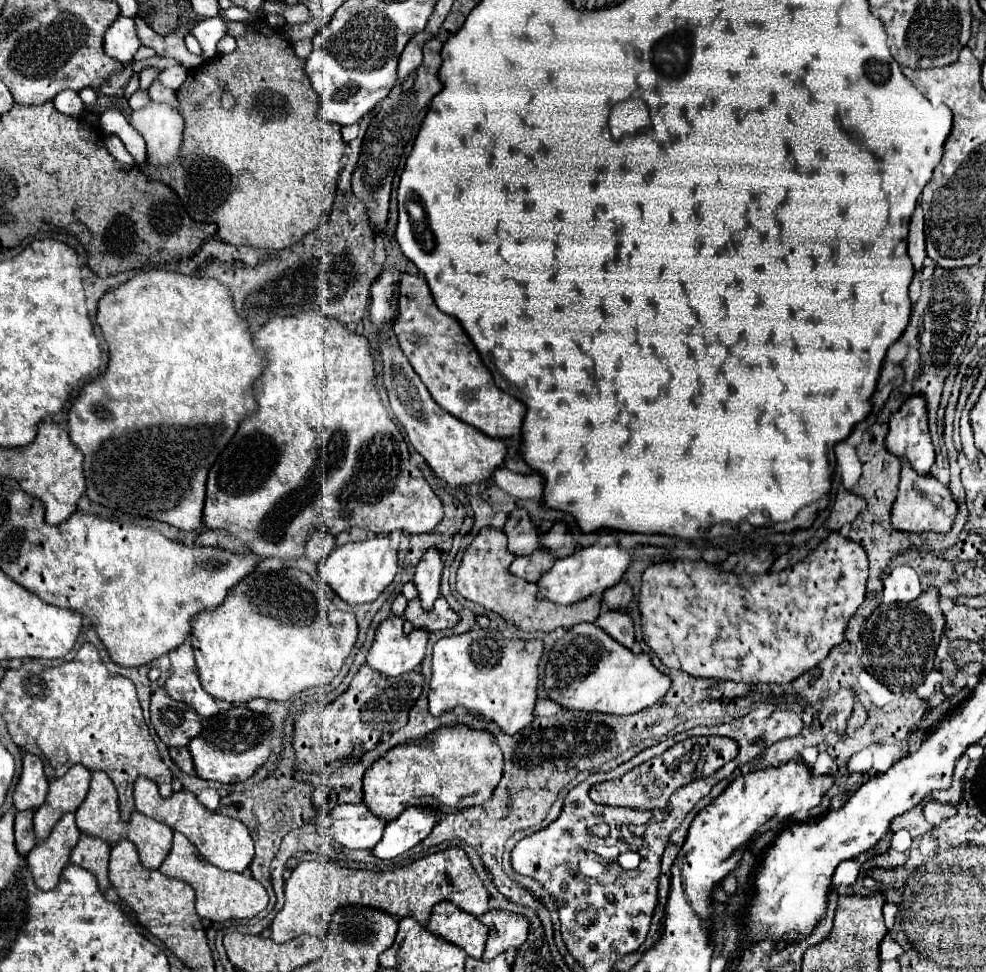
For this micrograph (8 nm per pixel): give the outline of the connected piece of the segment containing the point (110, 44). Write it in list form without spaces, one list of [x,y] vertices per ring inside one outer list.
[[[118,16],[116,22],[106,30],[104,52],[118,62],[130,62],[138,48],[140,48],[140,40],[136,36],[134,20],[126,16]]]

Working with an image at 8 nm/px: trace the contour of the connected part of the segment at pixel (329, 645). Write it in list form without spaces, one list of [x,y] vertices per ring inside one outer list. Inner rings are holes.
[[[250,572],[228,592],[226,600],[218,608],[200,612],[192,618],[194,632],[190,640],[202,688],[218,700],[230,704],[246,704],[254,698],[288,700],[306,688],[330,684],[332,678],[340,672],[352,646],[356,644],[358,624],[356,616],[350,612],[348,618],[346,614],[340,616],[340,612],[336,616],[330,614],[332,624],[330,620],[314,624],[318,614],[318,600],[312,598],[312,592],[304,590],[296,580],[288,578],[286,572]]]

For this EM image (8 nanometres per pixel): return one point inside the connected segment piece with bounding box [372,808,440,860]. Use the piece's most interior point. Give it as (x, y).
(411, 827)

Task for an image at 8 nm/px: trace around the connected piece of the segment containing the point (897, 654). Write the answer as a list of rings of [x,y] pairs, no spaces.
[[[928,588],[908,604],[880,604],[866,620],[862,634],[862,664],[890,692],[914,692],[934,668],[934,650],[946,624],[938,598],[938,592]]]

